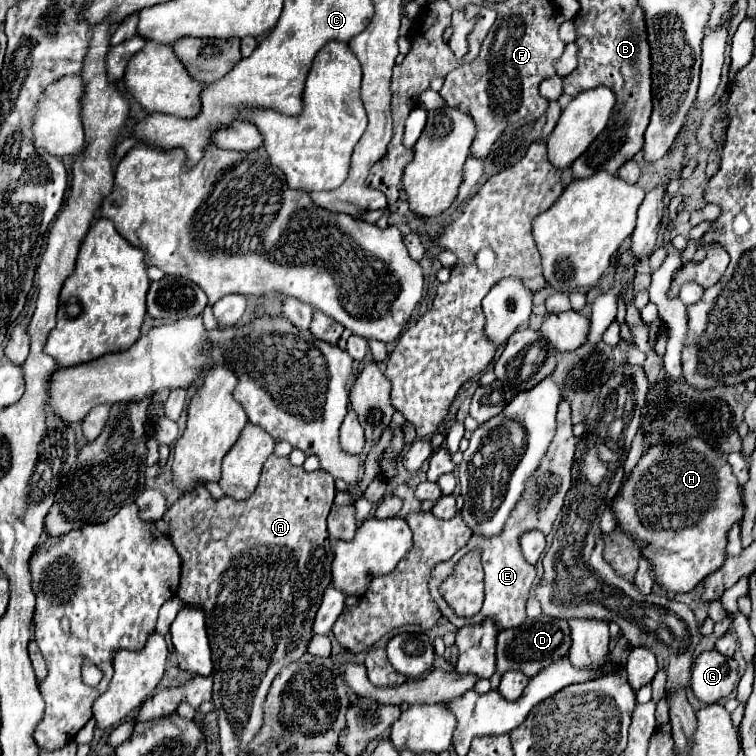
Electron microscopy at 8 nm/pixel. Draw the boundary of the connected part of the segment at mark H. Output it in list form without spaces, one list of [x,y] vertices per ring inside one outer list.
[[[688,437],[678,441],[662,441],[646,449],[632,473],[624,479],[612,503],[612,511],[618,527],[634,539],[640,553],[650,561],[654,581],[664,591],[688,593],[710,573],[722,567],[726,559],[726,535],[732,523],[742,519],[744,503],[740,497],[740,485],[728,461],[702,439]]]

